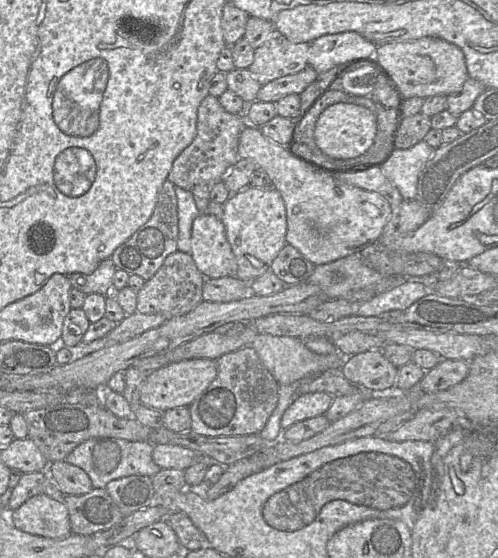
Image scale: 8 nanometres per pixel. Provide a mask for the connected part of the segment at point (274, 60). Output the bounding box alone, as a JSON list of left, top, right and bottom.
[248,30,310,86]

